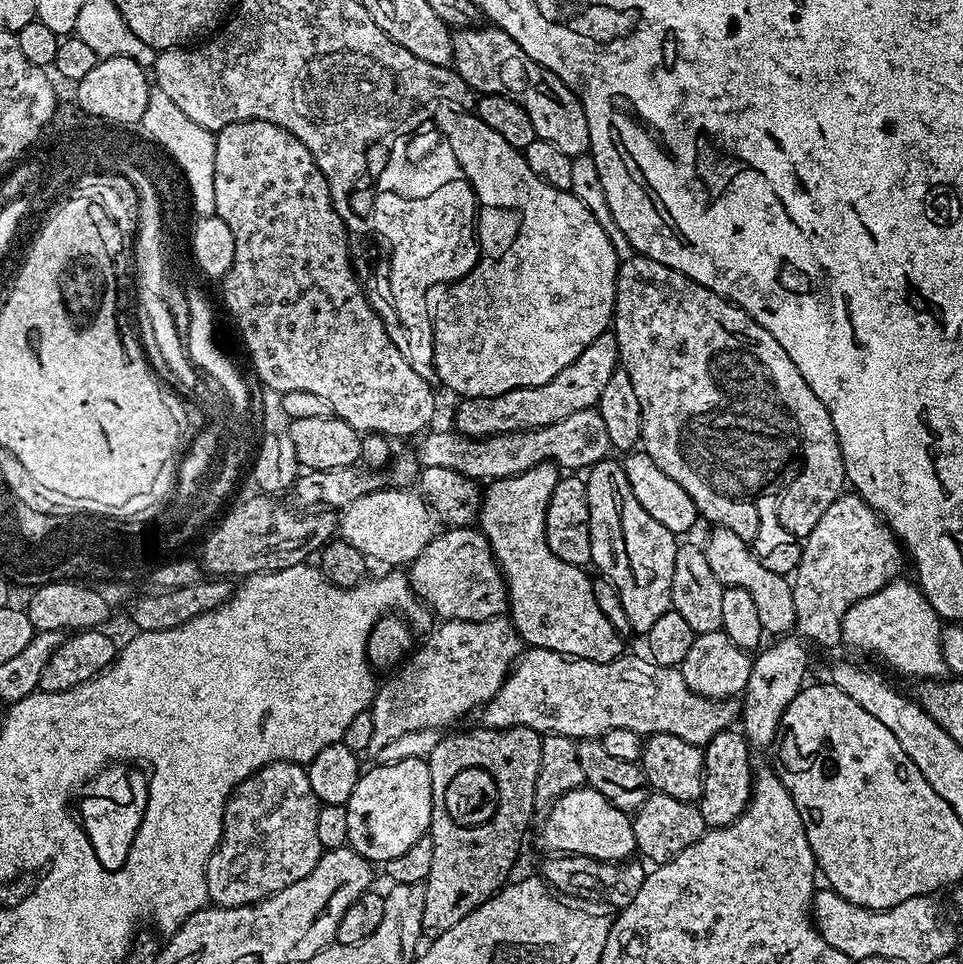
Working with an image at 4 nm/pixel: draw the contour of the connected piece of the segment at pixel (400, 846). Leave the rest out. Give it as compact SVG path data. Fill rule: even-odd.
M415 756L392 764L377 763L375 767L361 775L354 794L348 799L348 844L365 860L383 862L398 858L398 854L410 850L418 838L429 835L432 791L427 759Z

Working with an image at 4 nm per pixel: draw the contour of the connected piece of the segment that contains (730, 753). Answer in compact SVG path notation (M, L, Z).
M725 730L714 734L714 738L703 745L703 750L704 781L698 807L708 828L724 828L727 824L733 824L744 813L744 808L752 797L753 753L750 751L748 739L740 730Z

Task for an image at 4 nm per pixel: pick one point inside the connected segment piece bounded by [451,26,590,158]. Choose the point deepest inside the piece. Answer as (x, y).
(489, 61)

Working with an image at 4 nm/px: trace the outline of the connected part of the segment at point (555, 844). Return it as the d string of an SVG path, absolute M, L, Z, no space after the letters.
M587 786L569 787L547 809L548 817L540 828L540 844L548 854L589 856L595 860L624 862L636 852L632 816L614 806L598 790Z

